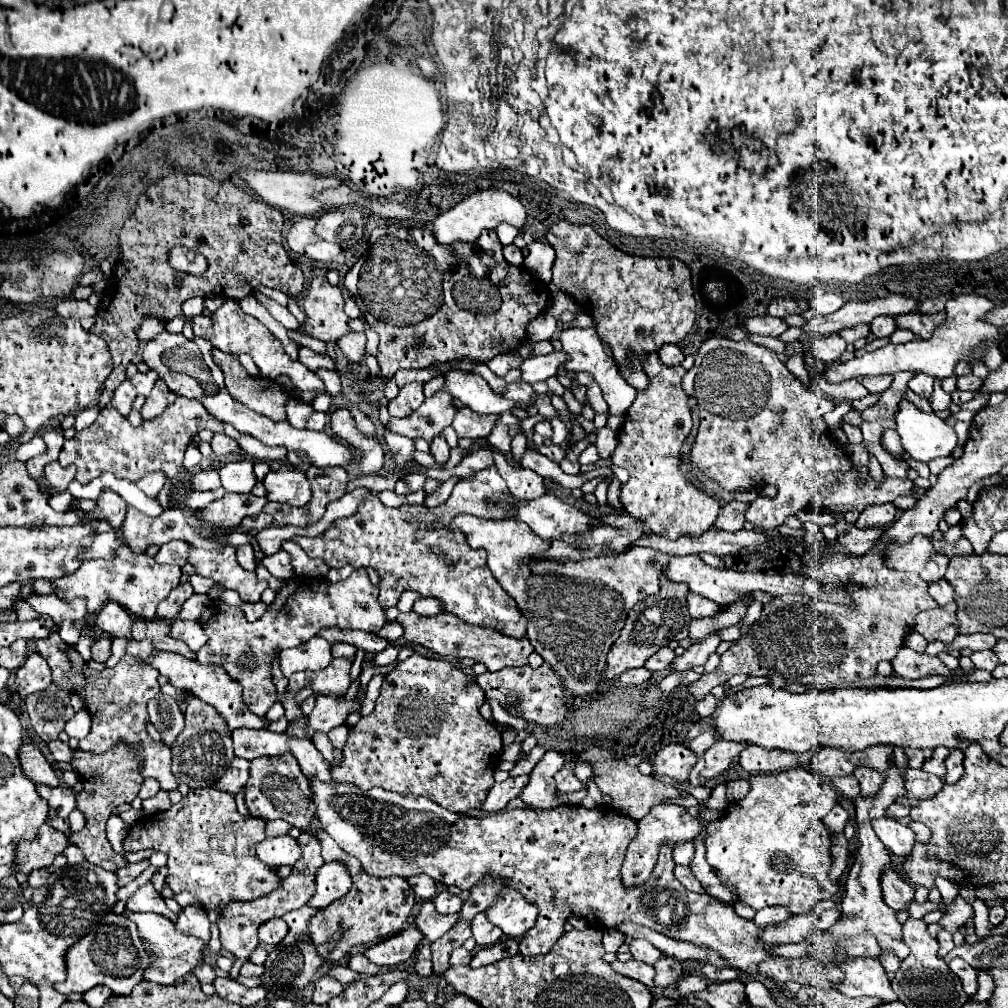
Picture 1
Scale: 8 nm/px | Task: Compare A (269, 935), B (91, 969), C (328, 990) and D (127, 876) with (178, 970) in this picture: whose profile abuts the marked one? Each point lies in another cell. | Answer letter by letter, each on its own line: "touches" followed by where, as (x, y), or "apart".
A: apart
B: touches (142, 942)
C: apart
D: apart

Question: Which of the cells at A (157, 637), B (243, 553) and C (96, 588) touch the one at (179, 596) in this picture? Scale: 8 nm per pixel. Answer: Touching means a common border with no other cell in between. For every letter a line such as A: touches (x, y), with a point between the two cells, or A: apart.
A: touches (163, 619)
B: apart
C: touches (164, 599)

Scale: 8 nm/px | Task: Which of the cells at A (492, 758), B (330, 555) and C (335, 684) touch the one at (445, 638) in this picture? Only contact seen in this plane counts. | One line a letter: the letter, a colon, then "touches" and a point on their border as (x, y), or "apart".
A: touches (447, 658)
B: touches (482, 625)
C: apart

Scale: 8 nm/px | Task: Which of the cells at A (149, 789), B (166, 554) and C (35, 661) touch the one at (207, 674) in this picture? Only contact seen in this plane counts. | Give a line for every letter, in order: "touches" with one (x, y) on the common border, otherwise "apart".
A: apart
B: apart
C: apart

